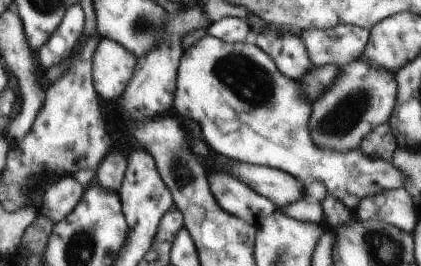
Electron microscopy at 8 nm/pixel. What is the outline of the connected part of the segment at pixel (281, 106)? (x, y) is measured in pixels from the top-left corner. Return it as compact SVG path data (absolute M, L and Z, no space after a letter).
M206 33L201 40L197 40L191 48L184 50L178 66L178 80L175 84L175 100L173 106L179 116L187 116L199 125L205 142L211 146L213 152L227 156L231 160L239 162L251 162L251 164L263 164L271 168L285 170L293 174L297 180L319 180L325 184L327 192L337 196L349 210L353 206L353 200L359 202L365 196L375 196L381 190L401 188L405 186L405 176L399 172L393 162L379 160L365 156L361 150L353 152L333 152L333 150L321 150L313 144L309 136L309 116L311 116L311 102L303 96L299 84L292 78L279 72L273 58L267 56L265 50L261 50L257 44L228 43L220 38Z

